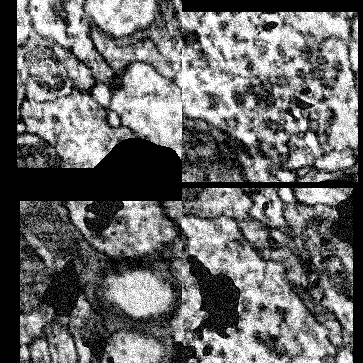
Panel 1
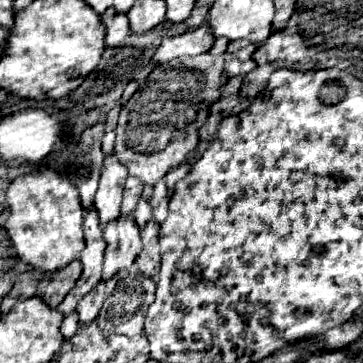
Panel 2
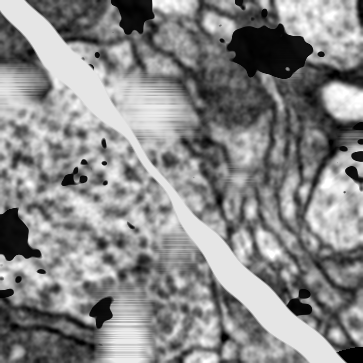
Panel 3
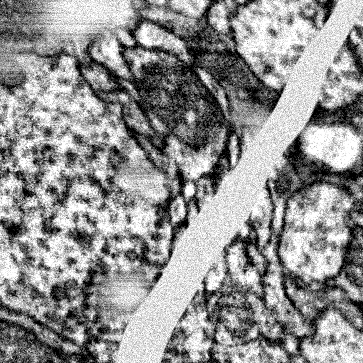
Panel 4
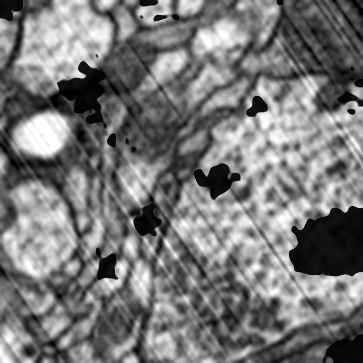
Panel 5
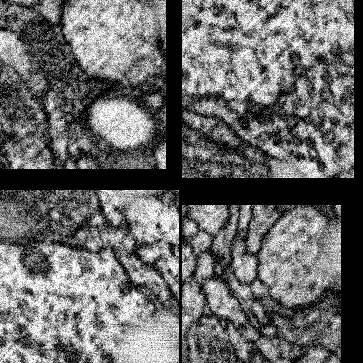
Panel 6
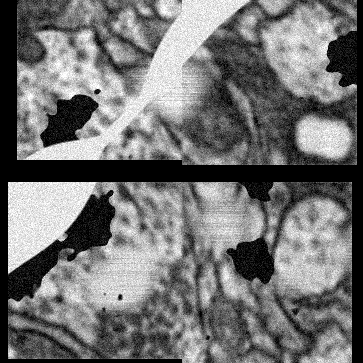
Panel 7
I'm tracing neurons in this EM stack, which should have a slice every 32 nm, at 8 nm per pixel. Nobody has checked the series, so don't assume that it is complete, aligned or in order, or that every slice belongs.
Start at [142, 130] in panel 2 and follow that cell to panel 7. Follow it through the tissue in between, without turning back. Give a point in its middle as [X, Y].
[207, 132]

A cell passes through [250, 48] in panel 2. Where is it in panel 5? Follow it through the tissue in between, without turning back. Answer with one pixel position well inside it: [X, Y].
[212, 75]

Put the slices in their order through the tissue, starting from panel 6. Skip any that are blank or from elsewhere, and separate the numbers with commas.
6, 5, 3, 7, 4, 1, 2

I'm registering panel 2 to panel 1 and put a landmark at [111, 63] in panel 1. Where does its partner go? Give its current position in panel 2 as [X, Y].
[57, 301]

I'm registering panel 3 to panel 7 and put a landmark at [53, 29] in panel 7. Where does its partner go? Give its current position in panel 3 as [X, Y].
[82, 41]

